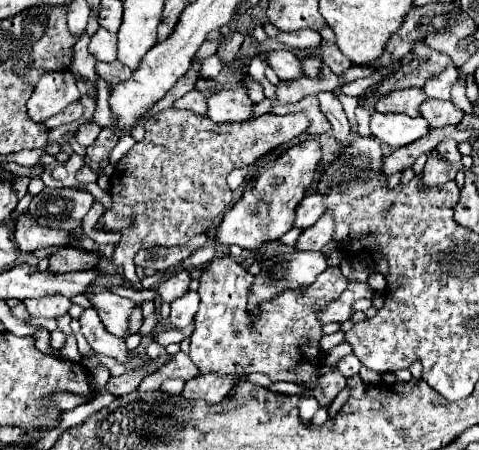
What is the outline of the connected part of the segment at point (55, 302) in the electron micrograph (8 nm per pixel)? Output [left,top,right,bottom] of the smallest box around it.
[23,295,73,319]

